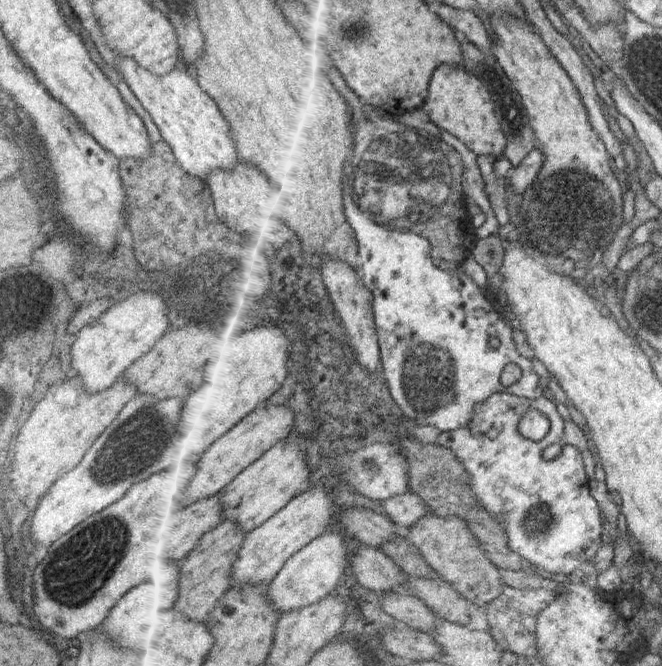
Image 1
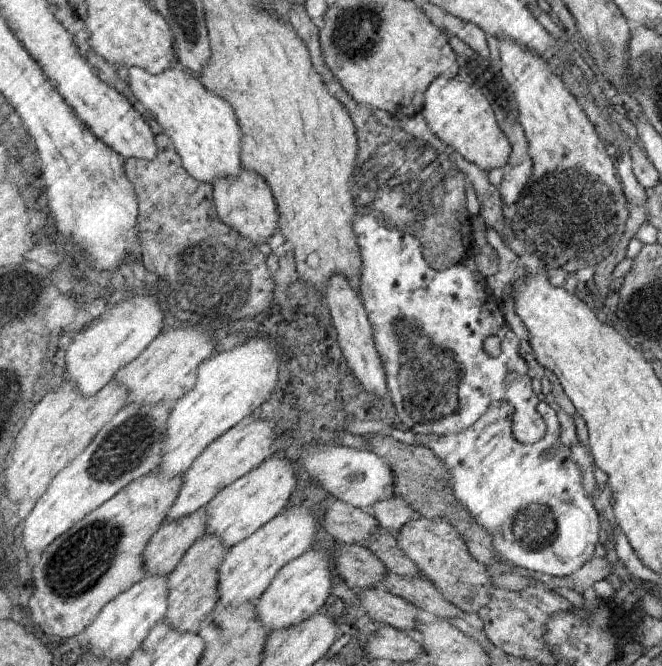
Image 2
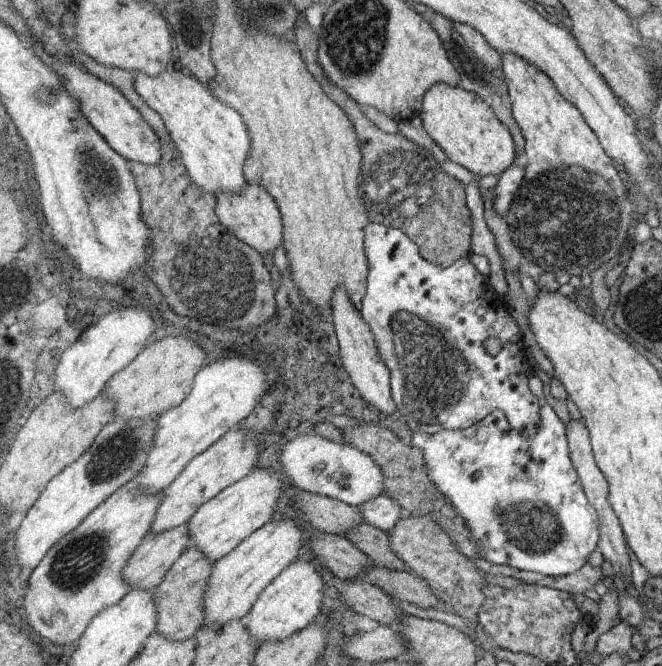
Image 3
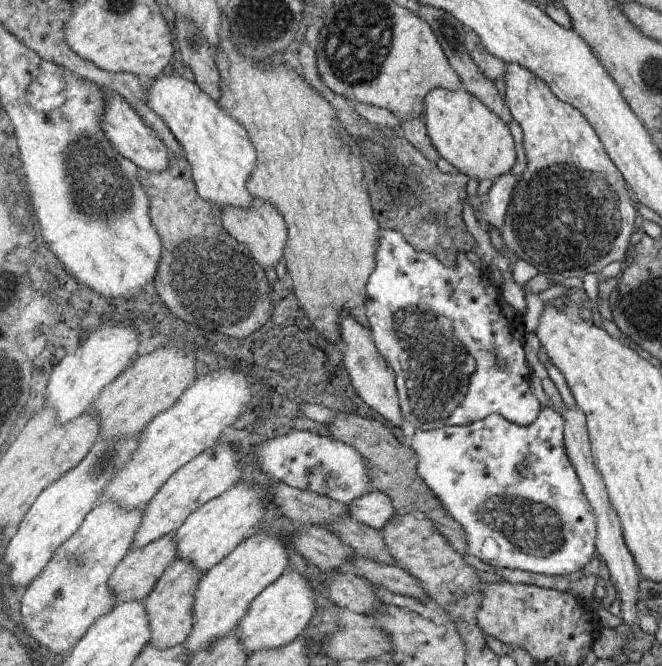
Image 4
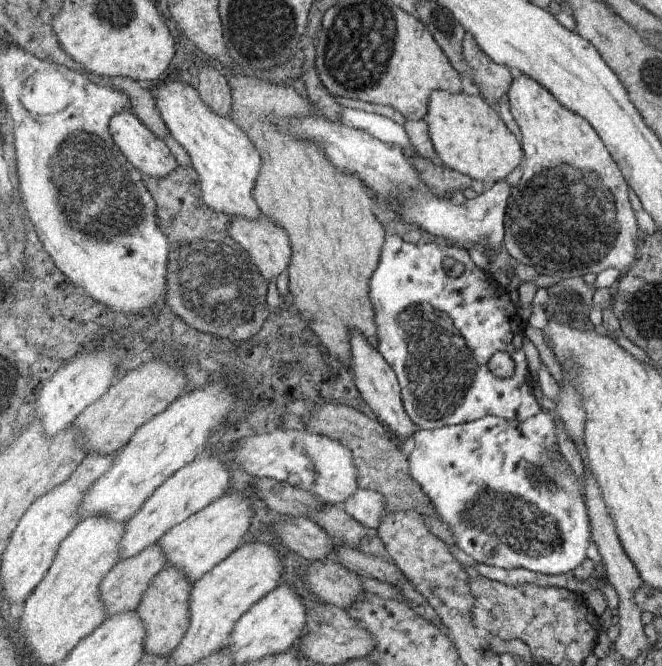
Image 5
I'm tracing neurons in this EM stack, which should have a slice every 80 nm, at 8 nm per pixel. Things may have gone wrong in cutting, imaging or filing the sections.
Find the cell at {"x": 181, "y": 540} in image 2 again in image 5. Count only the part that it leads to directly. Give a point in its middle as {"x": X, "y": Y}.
{"x": 124, "y": 590}

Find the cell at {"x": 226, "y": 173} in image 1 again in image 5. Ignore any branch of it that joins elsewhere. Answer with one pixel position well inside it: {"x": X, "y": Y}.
{"x": 270, "y": 245}

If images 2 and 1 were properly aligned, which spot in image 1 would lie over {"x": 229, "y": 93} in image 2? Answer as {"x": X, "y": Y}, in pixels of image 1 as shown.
{"x": 228, "y": 97}

